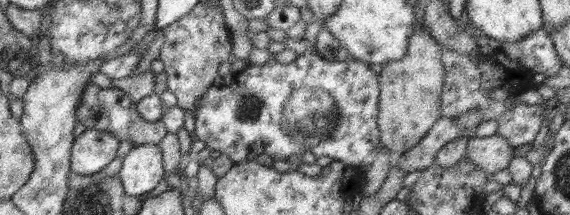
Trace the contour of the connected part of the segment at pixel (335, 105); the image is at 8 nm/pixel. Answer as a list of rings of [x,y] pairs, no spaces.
[[[288,37],[287,40],[283,42],[271,41],[268,45],[269,52],[272,52],[274,55],[278,52],[283,52],[283,50],[287,48],[297,52],[297,59],[295,61],[289,64],[281,64],[273,59],[263,65],[253,65],[250,63],[247,64],[243,70],[234,75],[234,79],[229,86],[223,84],[221,86],[211,86],[211,88],[207,88],[207,92],[205,92],[205,94],[201,96],[201,100],[197,102],[197,110],[195,110],[194,113],[195,138],[203,140],[207,148],[211,148],[213,151],[219,150],[221,154],[229,156],[233,164],[243,162],[244,160],[253,161],[257,158],[257,156],[261,156],[261,154],[267,154],[267,156],[271,156],[271,158],[275,161],[287,161],[290,156],[297,156],[297,154],[302,155],[306,150],[310,150],[317,159],[321,156],[329,156],[332,160],[340,160],[346,165],[360,165],[365,158],[375,156],[375,154],[377,154],[375,148],[381,144],[379,138],[379,127],[377,124],[380,88],[378,76],[373,73],[370,64],[364,60],[360,61],[351,57],[347,58],[346,61],[328,61],[327,59],[321,57],[315,46],[305,40],[304,37],[297,38],[297,40],[293,40],[293,38]]]

